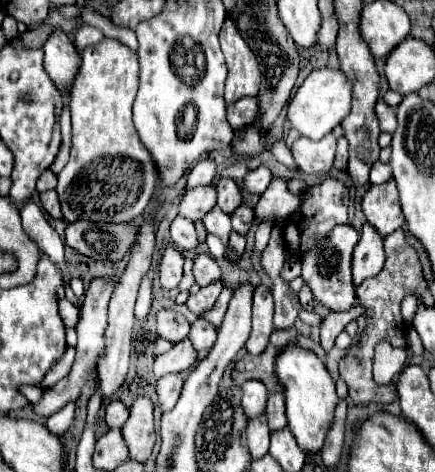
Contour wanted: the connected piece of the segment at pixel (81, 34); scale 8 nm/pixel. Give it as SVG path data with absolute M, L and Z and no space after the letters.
M81 25L81 27L77 29L77 33L75 33L77 53L81 55L87 45L95 45L95 43L99 43L101 39L103 39L103 33L101 33L99 29L95 29L95 27L91 27L91 25Z

